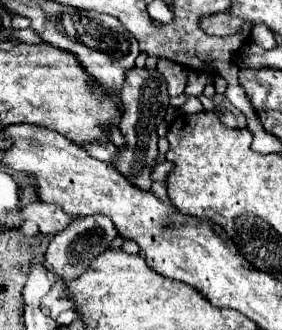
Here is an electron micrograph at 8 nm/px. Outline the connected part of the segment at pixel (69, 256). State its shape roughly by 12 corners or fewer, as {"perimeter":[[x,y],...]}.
{"perimeter":[[74,218],[52,236],[46,266],[78,278],[116,238],[110,218]]}

